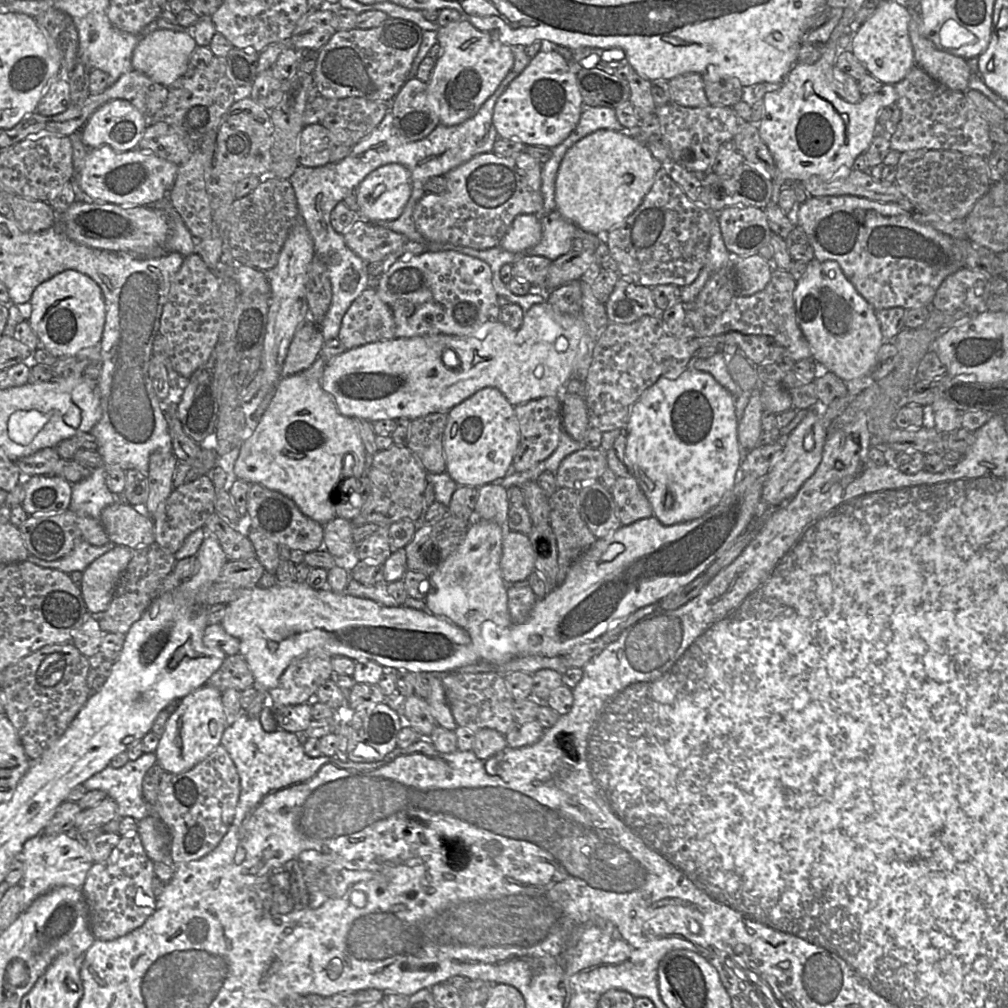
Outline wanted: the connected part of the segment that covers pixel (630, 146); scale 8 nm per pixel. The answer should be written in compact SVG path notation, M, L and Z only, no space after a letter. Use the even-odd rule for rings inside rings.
M597 130L566 152L556 176L556 210L588 233L607 233L630 216L654 183L661 162L631 136Z

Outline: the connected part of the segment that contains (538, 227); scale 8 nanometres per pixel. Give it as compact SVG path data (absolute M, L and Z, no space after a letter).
M517 215L501 239L499 246L506 251L525 252L539 243L542 236L542 225L539 215Z

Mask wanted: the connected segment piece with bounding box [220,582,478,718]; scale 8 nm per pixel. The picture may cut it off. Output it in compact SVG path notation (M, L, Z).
M306 582L275 584L270 588L256 585L245 589L227 605L220 624L228 634L239 640L239 654L244 657L255 679L253 687L258 689L258 694L244 711L250 718L259 717L267 704L268 692L277 686L279 677L292 661L307 654L324 653L330 658L346 656L355 662L371 660L385 669L405 669L412 673L452 672L478 662L478 654L469 634L446 617L406 606L386 607L371 599L335 593L328 587L315 590Z

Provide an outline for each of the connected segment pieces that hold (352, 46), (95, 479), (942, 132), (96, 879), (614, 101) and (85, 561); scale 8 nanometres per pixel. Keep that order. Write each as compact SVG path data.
M389 17L379 27L336 31L320 50L313 72L314 84L326 99L360 97L392 102L410 72L422 40L423 32L416 23Z
M97 467L90 476L72 484L70 507L72 511L100 520L101 512L118 501L105 482L105 468Z
M914 65L903 80L894 85L897 92L897 105L901 110L901 119L891 135L890 148L904 153L918 149L941 149L977 155L988 159L994 152L994 143L989 136L990 123L980 114L966 92L951 90L933 79L927 72Z
M138 831L121 837L106 860L94 863L81 889L89 910L91 930L97 940L115 940L145 923L156 907L157 898L152 889L154 877L154 862L147 856Z
M573 58L567 62L576 77L584 108L607 107L615 110L630 102L629 82L597 69L585 69Z
M80 541L68 555L60 559L46 561L29 555L26 561L67 574L71 574L74 571L83 572L91 562L110 551L115 545L110 541L102 546L94 546L86 541Z

